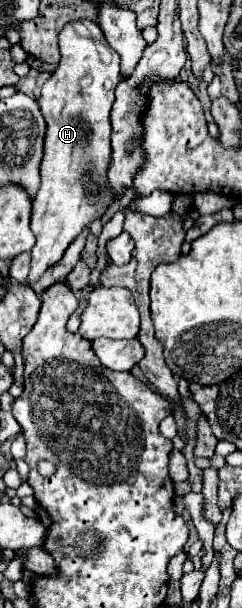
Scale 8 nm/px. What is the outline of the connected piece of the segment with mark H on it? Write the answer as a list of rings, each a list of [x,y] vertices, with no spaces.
[[[91,20],[65,24],[59,34],[59,48],[61,62],[55,74],[43,84],[41,98],[37,100],[47,122],[47,134],[39,164],[41,186],[33,200],[31,230],[37,244],[31,250],[33,260],[27,282],[39,280],[83,228],[101,220],[113,204],[111,192],[107,192],[107,168],[111,160],[109,112],[115,102],[115,86],[121,80],[119,56],[105,42],[101,28]]]

